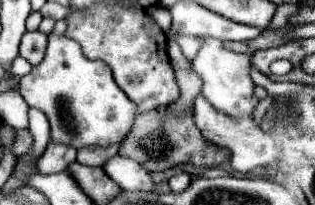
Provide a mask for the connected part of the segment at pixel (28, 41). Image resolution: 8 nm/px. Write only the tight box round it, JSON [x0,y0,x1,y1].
[19,30,47,66]

